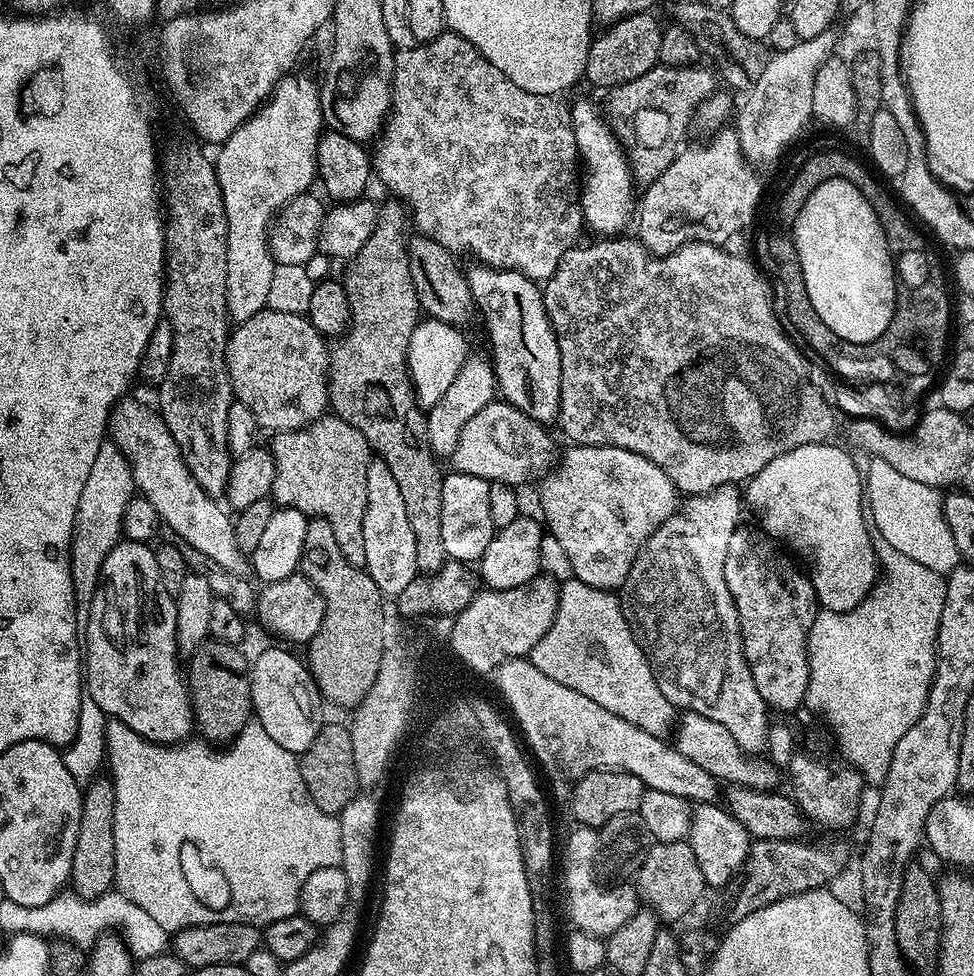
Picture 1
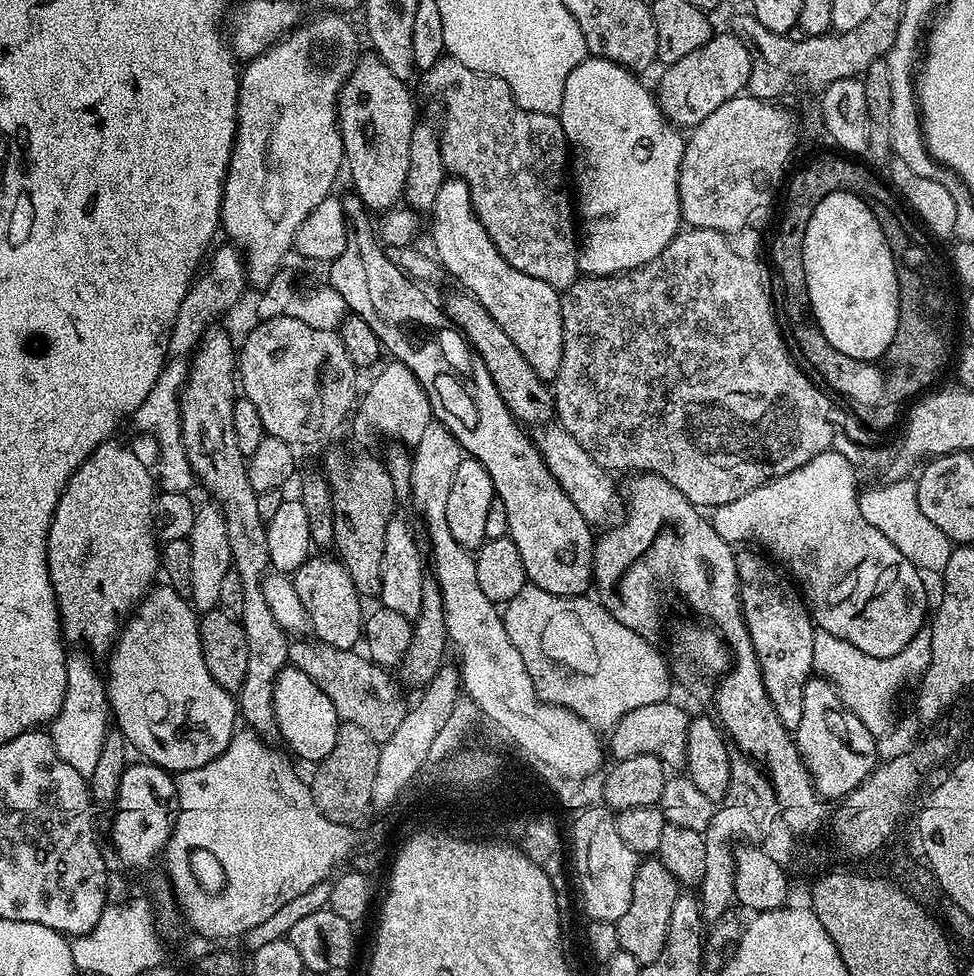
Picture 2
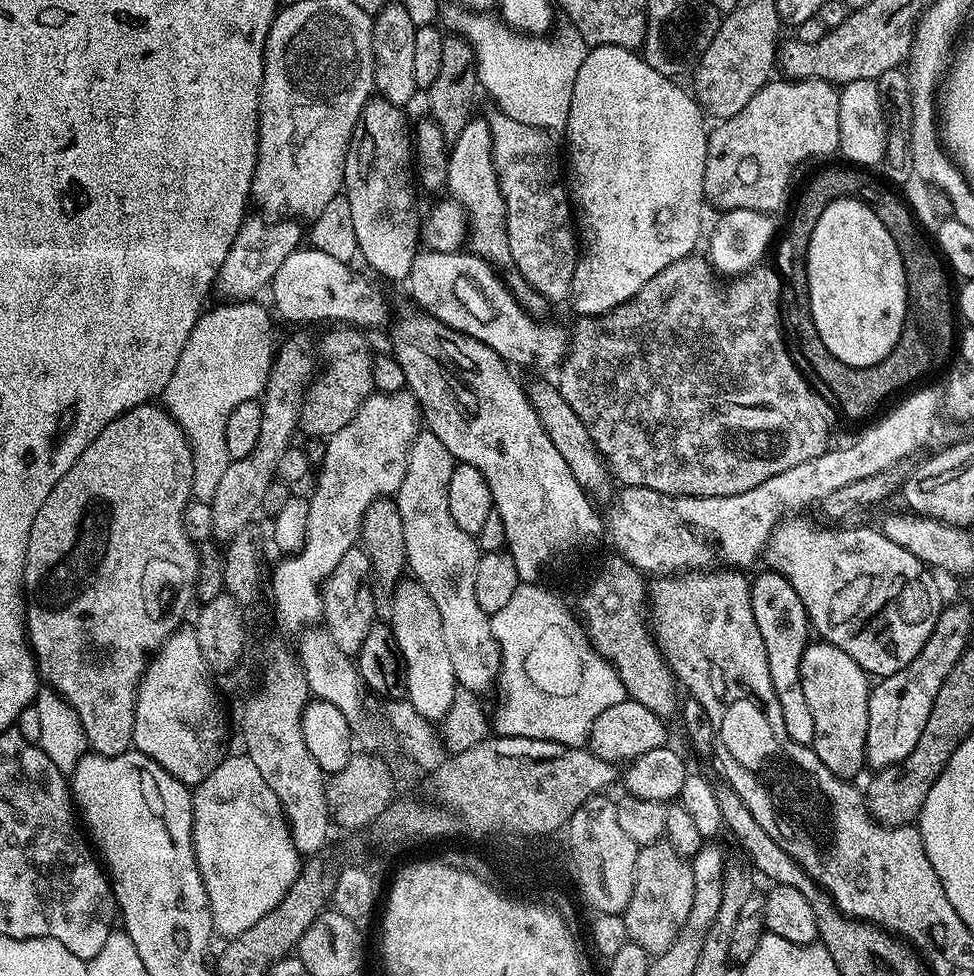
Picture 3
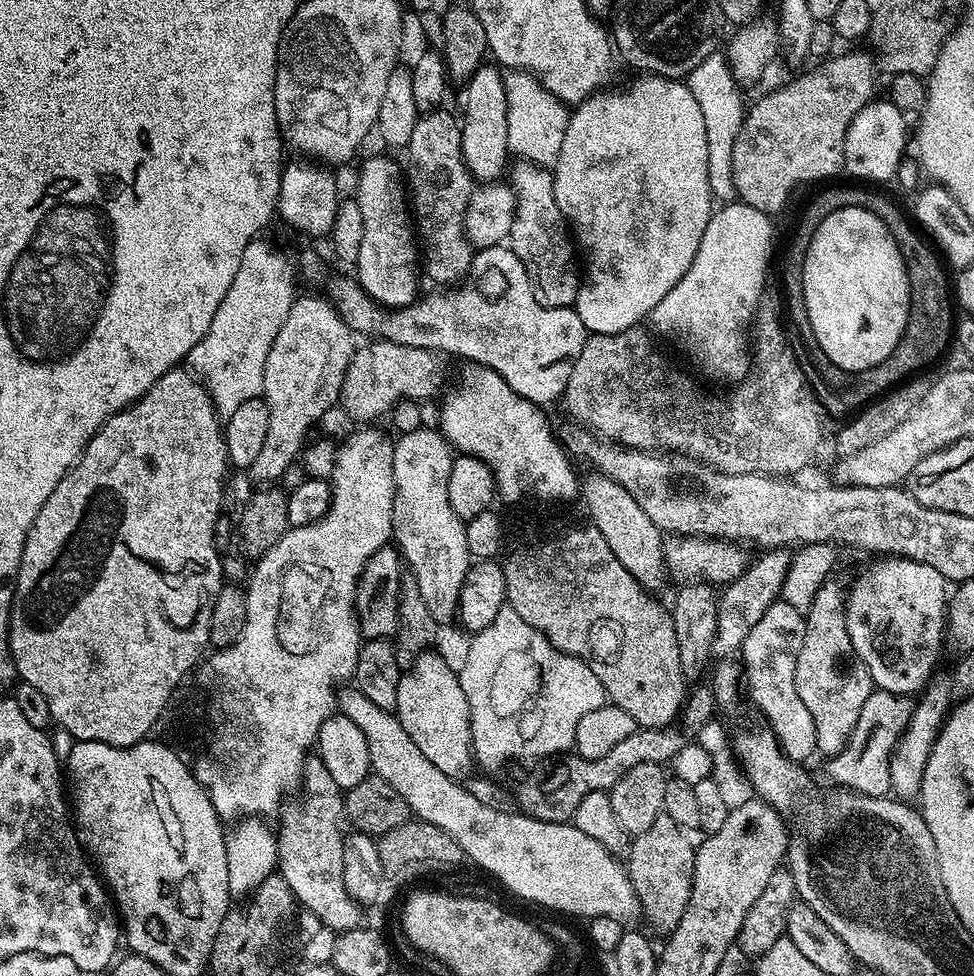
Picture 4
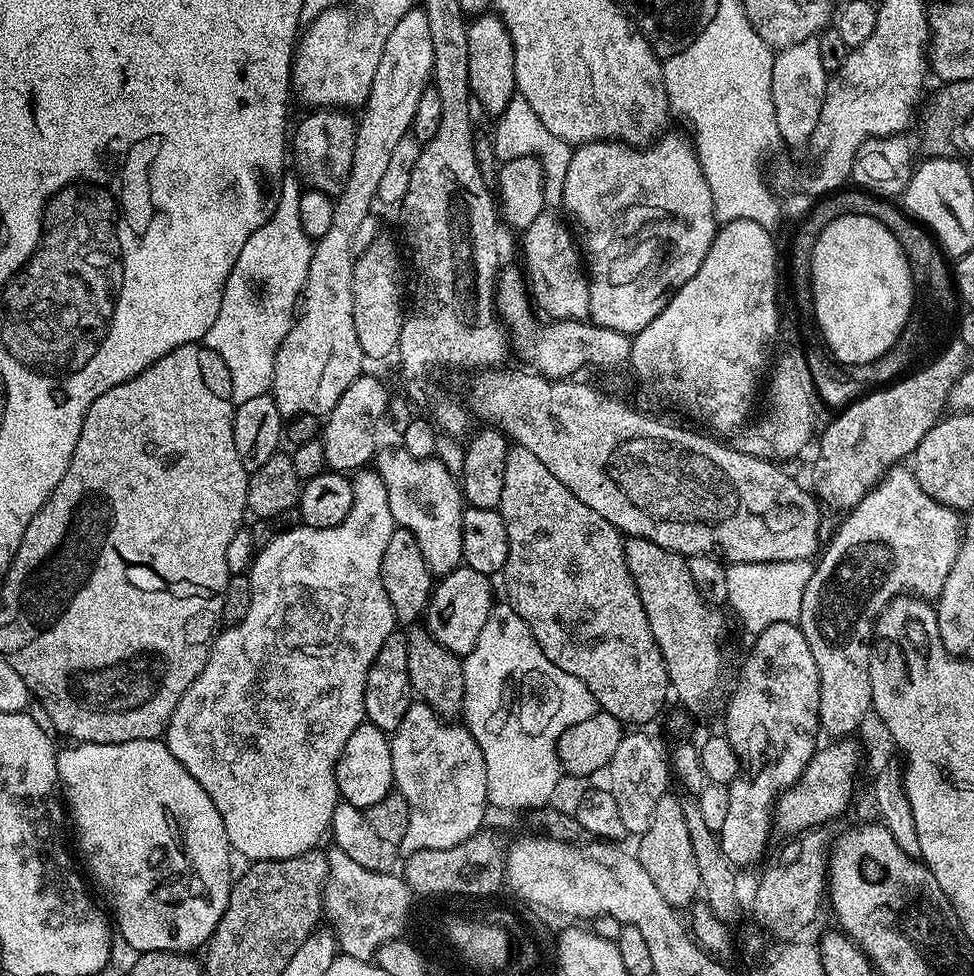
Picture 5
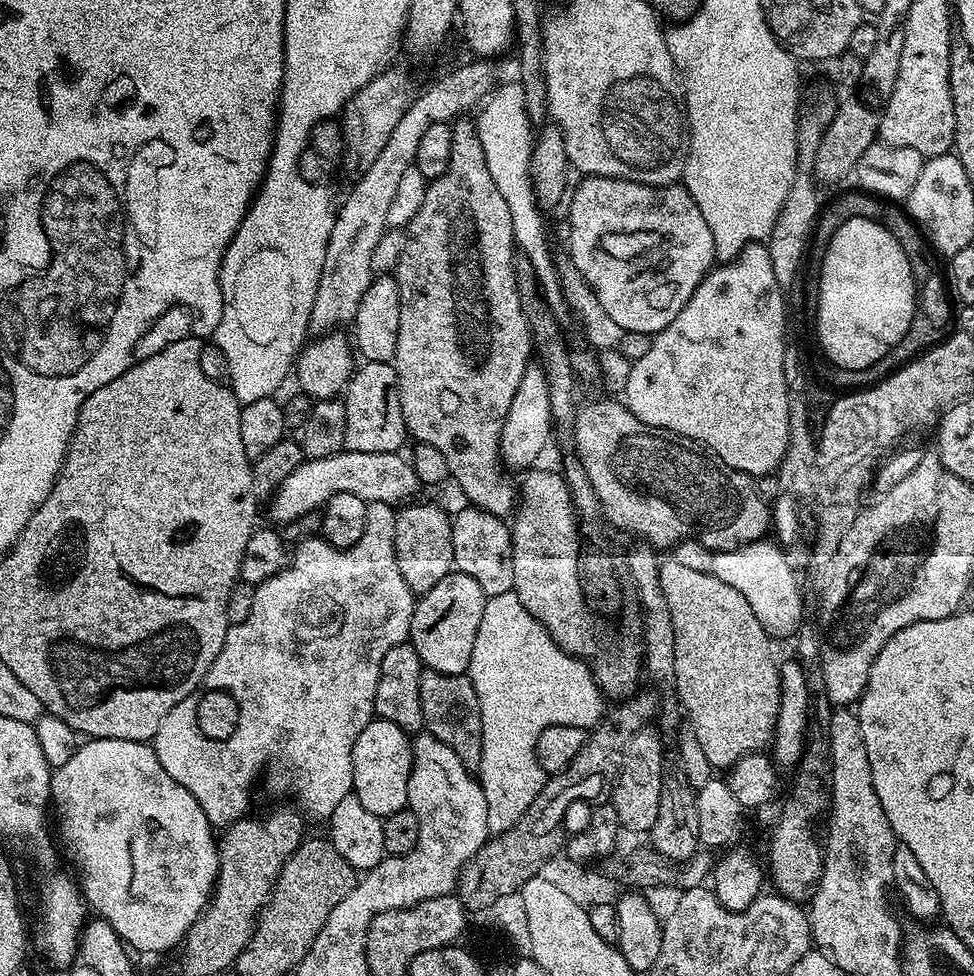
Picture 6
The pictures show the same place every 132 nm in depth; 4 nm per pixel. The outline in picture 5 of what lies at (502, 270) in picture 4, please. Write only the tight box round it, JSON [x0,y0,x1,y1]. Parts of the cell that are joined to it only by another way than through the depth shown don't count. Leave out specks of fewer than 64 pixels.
[496,267,632,380]

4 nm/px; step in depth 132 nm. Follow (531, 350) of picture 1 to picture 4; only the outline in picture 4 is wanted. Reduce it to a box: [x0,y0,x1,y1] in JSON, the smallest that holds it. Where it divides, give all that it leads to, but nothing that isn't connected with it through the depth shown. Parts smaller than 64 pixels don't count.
[462,62,510,182]

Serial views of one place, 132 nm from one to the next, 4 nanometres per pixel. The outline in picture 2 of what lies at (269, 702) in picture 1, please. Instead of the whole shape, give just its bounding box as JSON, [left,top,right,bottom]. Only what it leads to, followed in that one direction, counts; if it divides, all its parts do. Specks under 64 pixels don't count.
[272,666,342,762]

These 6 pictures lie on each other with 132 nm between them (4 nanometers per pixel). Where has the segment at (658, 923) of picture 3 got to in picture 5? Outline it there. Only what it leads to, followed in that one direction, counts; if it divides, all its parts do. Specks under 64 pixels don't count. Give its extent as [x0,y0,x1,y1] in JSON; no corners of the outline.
[634,794,701,909]

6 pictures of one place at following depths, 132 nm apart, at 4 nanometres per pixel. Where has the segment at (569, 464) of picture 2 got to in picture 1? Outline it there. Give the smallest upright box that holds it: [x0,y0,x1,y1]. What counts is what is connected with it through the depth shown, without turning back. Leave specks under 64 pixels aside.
[450,398,558,486]

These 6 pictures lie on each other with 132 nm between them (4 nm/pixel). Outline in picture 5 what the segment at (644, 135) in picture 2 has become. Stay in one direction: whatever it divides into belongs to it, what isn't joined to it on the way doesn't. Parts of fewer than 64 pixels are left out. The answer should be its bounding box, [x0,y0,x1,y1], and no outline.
[562,135,716,334]

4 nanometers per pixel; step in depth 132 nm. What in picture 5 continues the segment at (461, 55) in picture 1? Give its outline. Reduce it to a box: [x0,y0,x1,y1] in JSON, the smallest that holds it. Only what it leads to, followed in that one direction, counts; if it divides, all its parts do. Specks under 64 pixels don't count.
[522,210,590,322]

